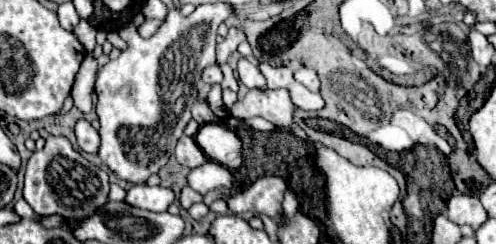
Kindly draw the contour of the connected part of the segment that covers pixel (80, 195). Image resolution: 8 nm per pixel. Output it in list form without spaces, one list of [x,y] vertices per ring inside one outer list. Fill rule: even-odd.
[[[50,135],[44,149],[34,151],[26,163],[24,199],[36,213],[64,213],[64,217],[84,217],[92,209],[100,209],[108,201],[108,173],[94,167],[80,151],[76,151],[68,137]],[[54,159],[54,181],[52,181]]]

